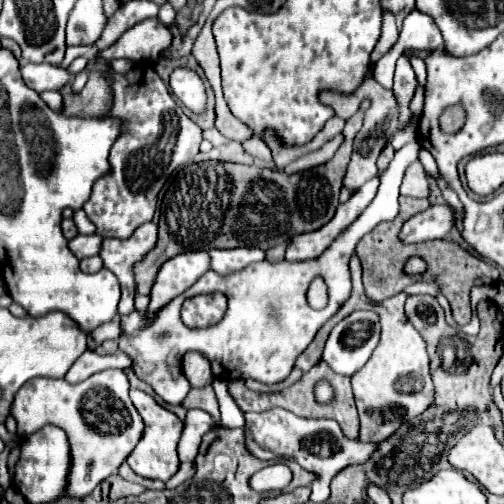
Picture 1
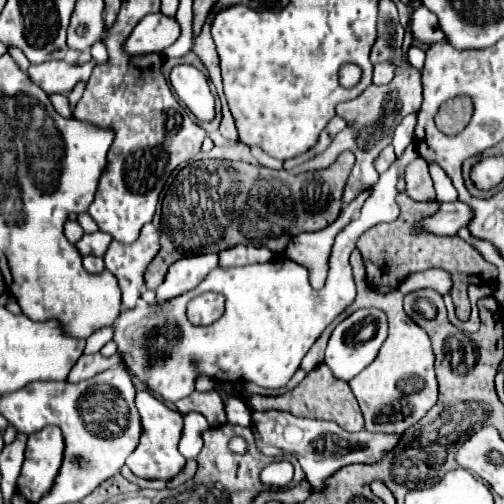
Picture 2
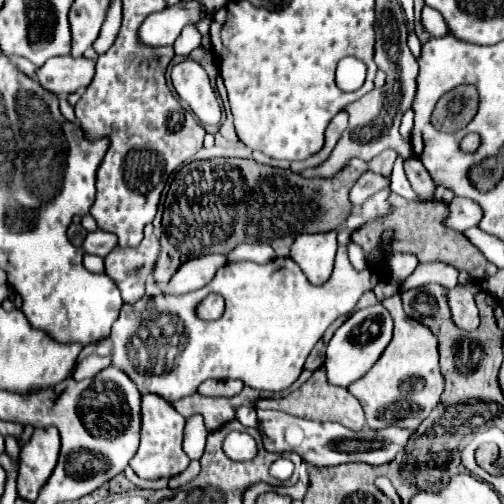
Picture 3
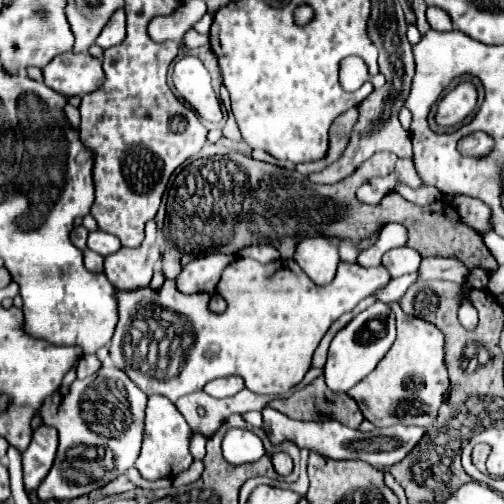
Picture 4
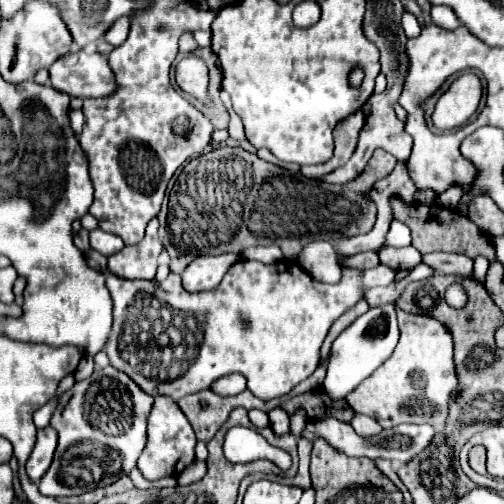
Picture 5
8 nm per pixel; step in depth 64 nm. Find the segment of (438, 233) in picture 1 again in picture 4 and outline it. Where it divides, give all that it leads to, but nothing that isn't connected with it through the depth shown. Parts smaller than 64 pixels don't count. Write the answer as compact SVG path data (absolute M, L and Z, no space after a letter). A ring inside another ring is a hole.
M456 196L454 206L460 214L460 218L472 226L478 232L490 232L492 224L490 224L490 216L492 210L488 210L488 204L484 204L482 200L470 198L470 196Z

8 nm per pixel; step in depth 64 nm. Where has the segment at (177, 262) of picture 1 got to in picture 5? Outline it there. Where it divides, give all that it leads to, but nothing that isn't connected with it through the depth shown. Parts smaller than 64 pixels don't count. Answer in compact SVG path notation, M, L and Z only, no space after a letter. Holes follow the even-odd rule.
M220 254L220 256L198 256L182 274L182 284L188 292L212 290L220 284L228 268L238 260L236 254Z

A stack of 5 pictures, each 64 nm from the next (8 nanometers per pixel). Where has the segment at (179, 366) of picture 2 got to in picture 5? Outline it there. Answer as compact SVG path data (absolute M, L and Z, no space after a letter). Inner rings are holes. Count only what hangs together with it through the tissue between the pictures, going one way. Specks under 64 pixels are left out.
M240 260L236 262L224 276L224 280L218 284L218 288L214 290L206 290L206 292L186 292L182 286L180 286L180 276L178 274L170 274L164 282L156 282L156 280L120 280L120 276L112 276L110 272L106 272L106 286L112 294L112 300L114 300L114 324L112 324L112 332L108 336L108 344L104 346L104 352L108 354L110 358L110 364L116 368L116 370L122 370L126 372L144 392L148 392L150 396L170 396L174 400L180 400L182 396L188 396L188 394L194 394L194 392L200 392L200 390L206 390L210 388L212 382L216 382L218 378L226 376L226 374L232 374L232 372L238 372L242 376L246 376L248 380L248 390L262 398L262 400L272 400L272 398L278 398L278 396L286 396L296 384L300 384L302 380L306 380L320 364L320 346L330 330L330 326L348 310L352 308L360 298L362 298L362 288L366 284L370 286L388 286L394 282L394 270L380 264L372 270L364 270L364 280L360 276L360 270L354 270L350 268L343 268L342 280L340 284L336 286L330 286L330 284L320 284L316 280L312 280L312 276L308 276L296 262L276 262L276 264L262 264L262 262L250 262L250 260Z

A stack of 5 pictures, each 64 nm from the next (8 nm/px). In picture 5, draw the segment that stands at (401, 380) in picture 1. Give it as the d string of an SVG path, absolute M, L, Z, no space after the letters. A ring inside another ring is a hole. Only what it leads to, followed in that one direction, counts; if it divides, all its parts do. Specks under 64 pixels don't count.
M398 310L398 324L400 342L394 354L368 380L346 396L350 408L358 412L351 425L363 437L372 437L379 434L382 428L394 428L402 422L446 426L448 406L458 394L460 382L454 366L452 334L448 328L444 328L444 324L432 316L408 314L404 310Z

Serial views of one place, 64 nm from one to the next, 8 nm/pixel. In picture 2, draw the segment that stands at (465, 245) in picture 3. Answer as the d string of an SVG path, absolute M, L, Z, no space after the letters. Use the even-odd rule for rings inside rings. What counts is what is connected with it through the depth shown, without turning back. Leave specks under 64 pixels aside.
M399 193L396 202L400 208L400 214L394 222L388 224L376 224L376 228L370 228L360 236L358 240L358 250L364 256L364 266L366 266L366 280L372 286L398 286L402 280L406 280L412 272L426 270L426 268L444 268L452 274L454 286L452 286L452 300L456 304L456 314L458 318L466 320L470 316L470 304L466 296L468 284L488 284L498 278L498 270L494 264L486 262L476 248L466 244L460 236L436 236L430 232L416 232L414 224L420 220L432 216L438 212L440 204L434 202L416 202L412 198L407 198L405 194Z

